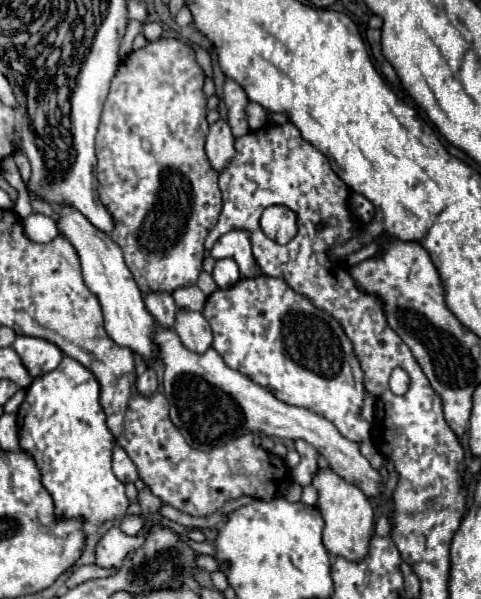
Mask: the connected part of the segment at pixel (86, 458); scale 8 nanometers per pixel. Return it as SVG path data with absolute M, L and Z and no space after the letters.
M64 356L56 370L34 378L18 410L18 426L20 448L36 460L42 472L42 484L54 498L58 518L82 518L84 522L102 524L122 516L128 510L130 502L124 494L124 484L112 472L112 448L116 440L106 426L106 416L100 406L100 384L96 376L80 362Z

